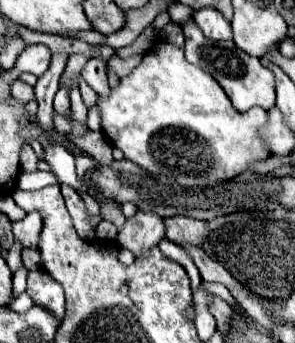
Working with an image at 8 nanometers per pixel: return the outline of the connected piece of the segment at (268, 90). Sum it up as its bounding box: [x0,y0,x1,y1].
[182,19,276,113]

